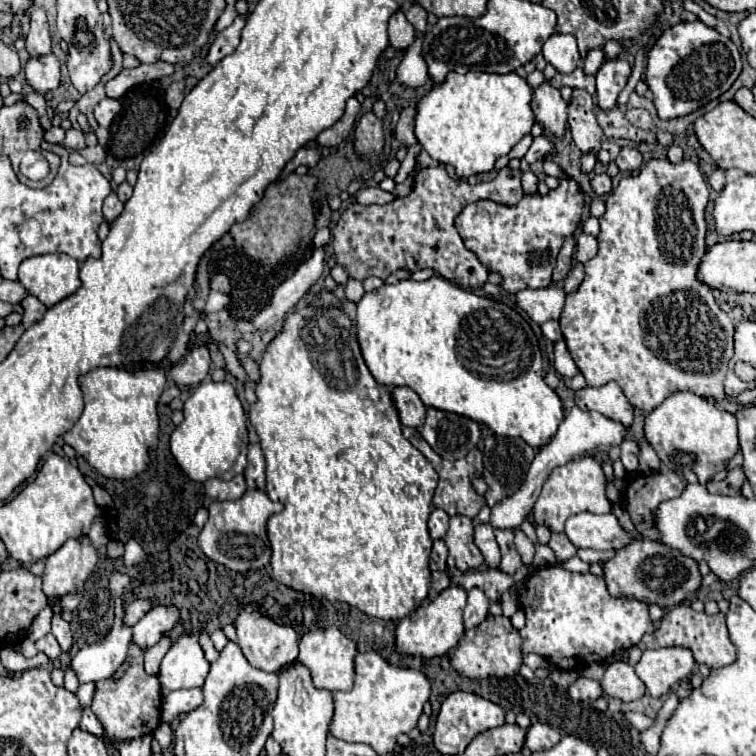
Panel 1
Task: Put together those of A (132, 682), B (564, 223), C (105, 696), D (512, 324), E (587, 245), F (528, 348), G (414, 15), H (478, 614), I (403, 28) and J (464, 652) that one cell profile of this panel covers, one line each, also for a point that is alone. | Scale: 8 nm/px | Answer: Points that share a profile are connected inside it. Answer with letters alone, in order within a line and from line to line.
A C
B
D F
E
G
H
I
J

